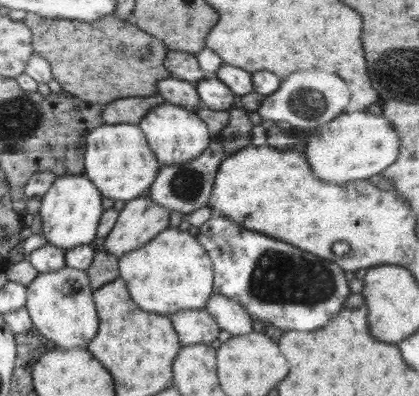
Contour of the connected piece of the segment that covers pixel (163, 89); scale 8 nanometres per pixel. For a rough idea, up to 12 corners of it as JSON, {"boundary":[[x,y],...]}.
{"boundary":[[158,81],[165,102],[196,111],[202,101],[192,82]]}

